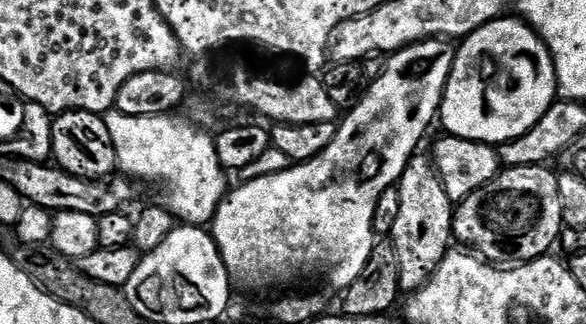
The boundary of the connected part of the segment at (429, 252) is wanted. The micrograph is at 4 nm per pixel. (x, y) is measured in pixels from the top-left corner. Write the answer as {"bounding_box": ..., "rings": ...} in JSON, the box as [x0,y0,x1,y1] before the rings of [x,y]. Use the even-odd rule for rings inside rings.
{"bounding_box":[390,153,454,293],"rings":[[[417,153],[406,165],[398,184],[399,208],[398,217],[394,220],[390,241],[398,253],[398,269],[400,270],[401,292],[411,293],[417,291],[430,276],[438,269],[454,243],[452,233],[452,217],[454,204],[450,197],[446,197],[446,189],[436,172],[436,164],[427,154]]]}

